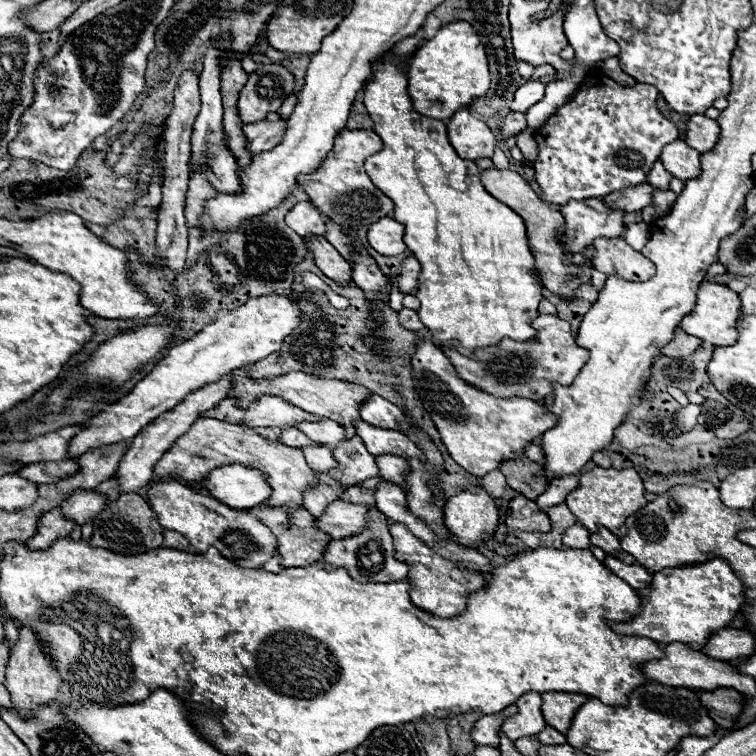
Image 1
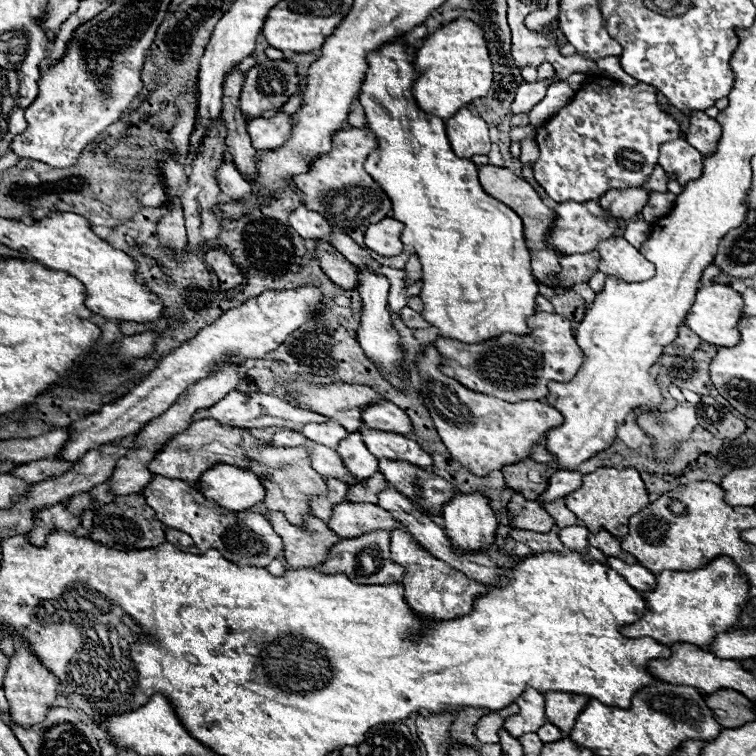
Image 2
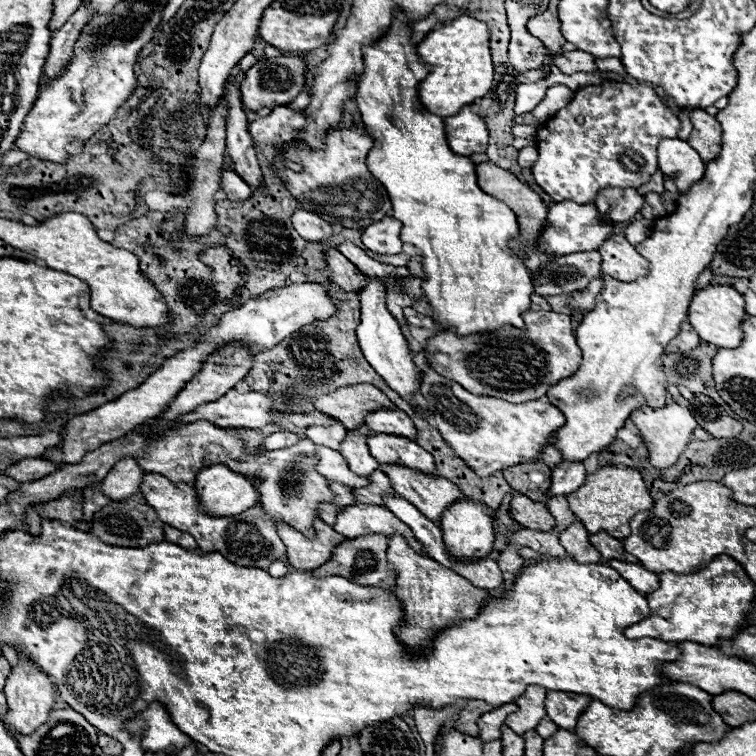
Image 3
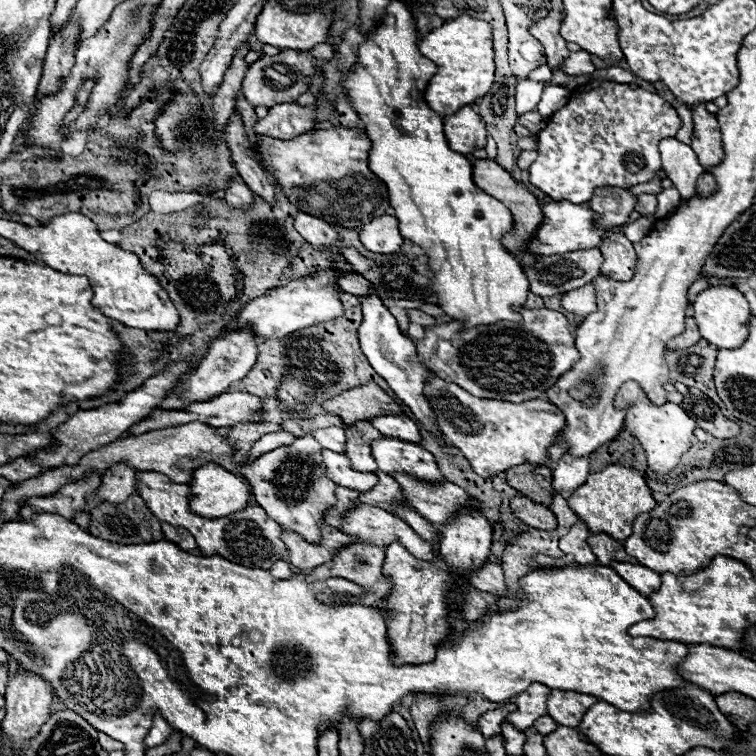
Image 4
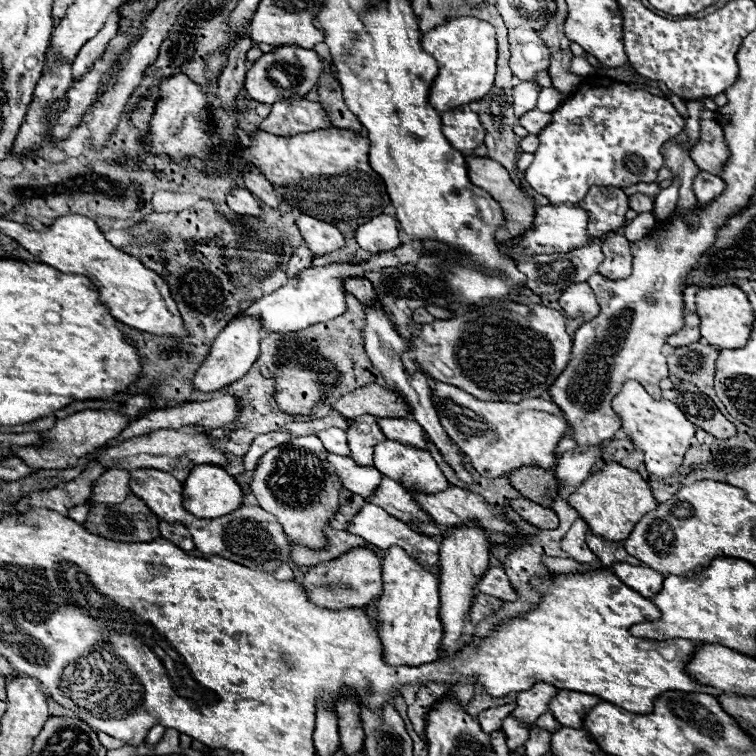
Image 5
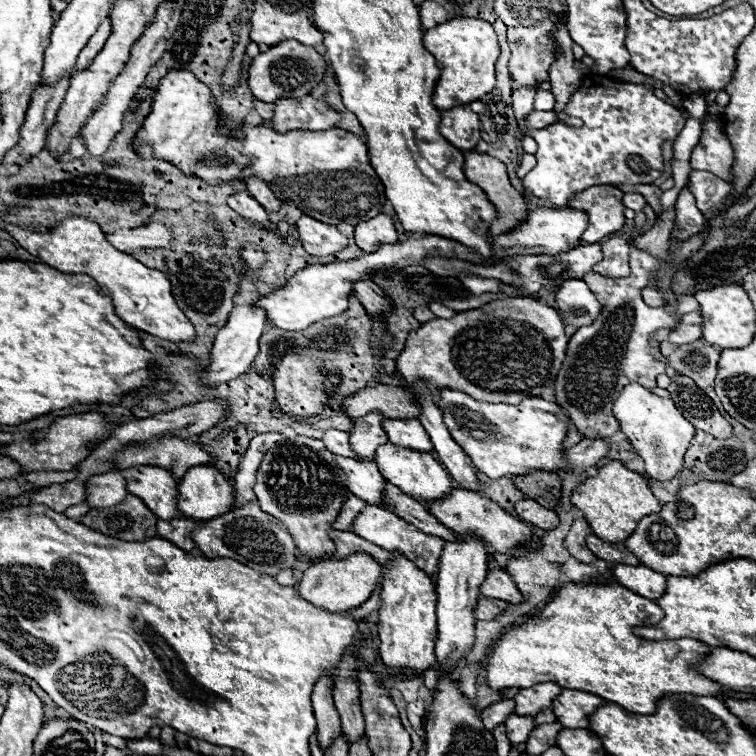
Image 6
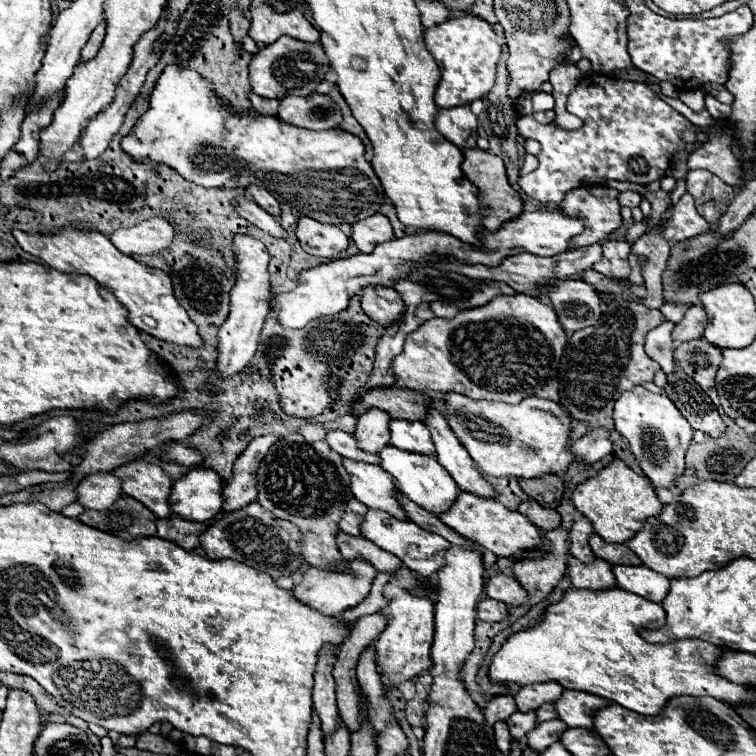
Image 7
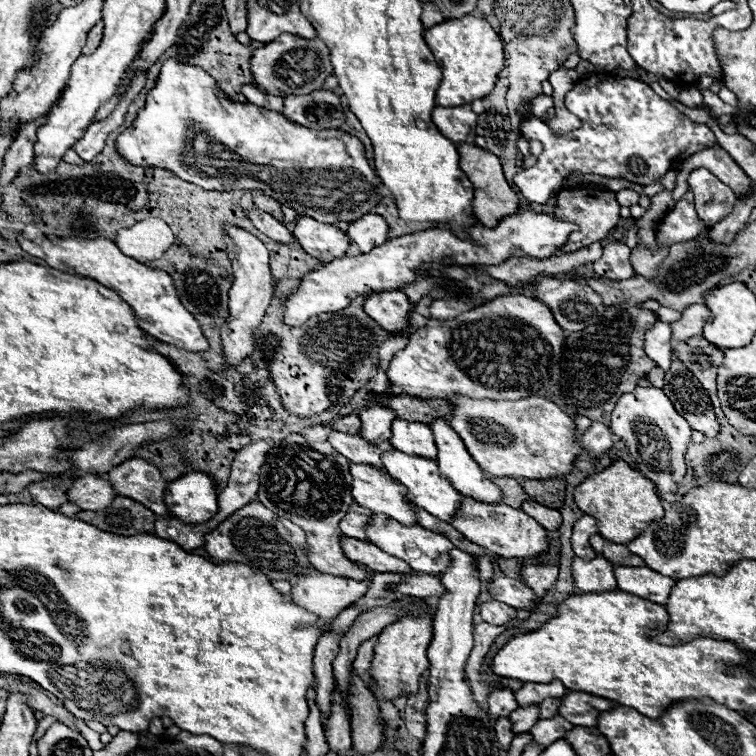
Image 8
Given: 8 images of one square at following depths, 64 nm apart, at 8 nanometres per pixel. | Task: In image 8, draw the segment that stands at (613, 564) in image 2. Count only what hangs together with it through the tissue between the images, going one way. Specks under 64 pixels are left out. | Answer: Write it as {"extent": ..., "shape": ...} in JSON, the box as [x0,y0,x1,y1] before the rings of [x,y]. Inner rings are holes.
{"extent":[614,566,674,604],"shape":[[[648,566],[642,568],[614,568],[614,576],[618,580],[618,590],[640,596],[650,602],[664,604],[670,588],[674,586],[674,578],[662,576]]]}

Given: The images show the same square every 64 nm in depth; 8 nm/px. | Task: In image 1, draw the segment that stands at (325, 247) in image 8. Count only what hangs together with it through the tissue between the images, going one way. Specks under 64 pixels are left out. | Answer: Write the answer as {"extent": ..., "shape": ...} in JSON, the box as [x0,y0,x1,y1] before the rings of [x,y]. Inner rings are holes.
{"extent":[286,200,326,238],"shape":[[[310,200],[298,202],[288,214],[286,214],[286,224],[298,232],[302,238],[306,236],[324,236],[326,226],[324,218],[318,212],[318,208],[310,206]]]}

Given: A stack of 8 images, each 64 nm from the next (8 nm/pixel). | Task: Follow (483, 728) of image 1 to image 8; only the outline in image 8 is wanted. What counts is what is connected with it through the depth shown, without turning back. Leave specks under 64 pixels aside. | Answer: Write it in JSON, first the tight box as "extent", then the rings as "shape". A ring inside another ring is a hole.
{"extent":[488,690,518,718],"shape":[[[492,690],[488,696],[488,714],[494,718],[508,718],[518,708],[512,690]]]}

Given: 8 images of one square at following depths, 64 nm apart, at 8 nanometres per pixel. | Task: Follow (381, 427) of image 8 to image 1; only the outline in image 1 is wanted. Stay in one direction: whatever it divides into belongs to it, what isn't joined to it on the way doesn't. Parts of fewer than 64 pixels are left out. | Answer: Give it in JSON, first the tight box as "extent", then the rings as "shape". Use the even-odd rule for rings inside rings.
{"extent":[328,436,378,488],"shape":[[[354,436],[352,440],[342,440],[332,454],[338,466],[332,468],[328,476],[332,476],[342,488],[358,486],[364,480],[378,476],[378,466],[374,462],[374,456],[366,452],[366,446],[358,436]]]}

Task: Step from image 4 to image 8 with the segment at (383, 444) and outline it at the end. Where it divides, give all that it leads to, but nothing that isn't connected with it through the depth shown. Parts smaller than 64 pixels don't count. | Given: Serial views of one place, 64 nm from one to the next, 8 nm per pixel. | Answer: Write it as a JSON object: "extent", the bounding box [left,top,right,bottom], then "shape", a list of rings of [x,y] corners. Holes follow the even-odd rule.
{"extent":[382,450,462,520],"shape":[[[394,450],[394,452],[382,454],[382,462],[384,462],[384,470],[390,476],[394,476],[402,486],[408,488],[408,498],[416,506],[420,506],[426,512],[430,512],[432,516],[436,516],[440,520],[450,520],[456,514],[456,510],[460,508],[462,496],[454,490],[454,486],[450,484],[450,480],[446,480],[444,476],[440,476],[436,460],[418,458],[418,456],[410,456],[410,454],[404,454],[400,450]]]}

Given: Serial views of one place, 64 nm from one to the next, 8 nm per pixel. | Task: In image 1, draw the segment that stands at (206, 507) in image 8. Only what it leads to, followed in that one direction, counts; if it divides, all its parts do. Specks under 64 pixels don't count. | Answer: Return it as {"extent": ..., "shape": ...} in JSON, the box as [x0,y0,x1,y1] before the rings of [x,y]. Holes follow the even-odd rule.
{"extent":[204,464,272,510],"shape":[[[238,464],[212,470],[204,480],[204,490],[234,510],[246,510],[264,504],[272,494],[264,472]]]}

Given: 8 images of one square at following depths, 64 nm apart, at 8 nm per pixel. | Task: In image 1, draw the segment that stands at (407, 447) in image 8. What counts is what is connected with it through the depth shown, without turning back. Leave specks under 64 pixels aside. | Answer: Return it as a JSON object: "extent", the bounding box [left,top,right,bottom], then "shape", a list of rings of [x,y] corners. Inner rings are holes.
{"extent":[360,394,408,430],"shape":[[[372,394],[362,402],[360,418],[366,420],[368,424],[372,424],[372,426],[378,426],[378,428],[400,430],[400,426],[402,428],[408,426],[408,420],[406,420],[404,412],[398,406],[394,406],[392,402],[378,396],[378,394]]]}

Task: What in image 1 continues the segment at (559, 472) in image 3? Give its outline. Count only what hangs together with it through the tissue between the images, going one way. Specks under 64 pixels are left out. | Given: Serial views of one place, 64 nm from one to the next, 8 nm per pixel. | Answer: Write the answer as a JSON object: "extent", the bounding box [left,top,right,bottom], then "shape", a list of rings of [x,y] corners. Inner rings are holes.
{"extent":[534,476,578,512],"shape":[[[578,476],[554,478],[554,480],[548,484],[546,492],[542,492],[534,502],[536,502],[540,508],[544,508],[544,512],[546,512],[548,508],[558,506],[560,502],[564,502],[566,496],[568,496],[576,486],[578,486]]]}

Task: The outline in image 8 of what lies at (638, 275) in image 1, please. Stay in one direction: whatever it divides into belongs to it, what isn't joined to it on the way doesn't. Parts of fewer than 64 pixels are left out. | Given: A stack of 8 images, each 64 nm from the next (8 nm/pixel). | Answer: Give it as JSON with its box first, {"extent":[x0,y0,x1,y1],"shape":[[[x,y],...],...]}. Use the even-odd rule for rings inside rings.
{"extent":[592,242,634,280],"shape":[[[610,242],[604,246],[604,254],[600,260],[592,264],[594,272],[602,278],[610,280],[628,280],[634,270],[630,264],[630,248],[622,242]]]}

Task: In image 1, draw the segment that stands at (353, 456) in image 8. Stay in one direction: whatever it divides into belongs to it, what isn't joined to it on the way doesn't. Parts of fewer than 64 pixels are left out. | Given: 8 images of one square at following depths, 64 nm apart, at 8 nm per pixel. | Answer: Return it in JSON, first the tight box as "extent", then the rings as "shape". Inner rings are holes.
{"extent":[298,418,344,448],"shape":[[[322,418],[318,422],[300,422],[298,428],[306,436],[310,436],[310,440],[316,440],[316,442],[332,446],[332,448],[344,438],[344,428],[338,422],[328,420],[328,418]]]}

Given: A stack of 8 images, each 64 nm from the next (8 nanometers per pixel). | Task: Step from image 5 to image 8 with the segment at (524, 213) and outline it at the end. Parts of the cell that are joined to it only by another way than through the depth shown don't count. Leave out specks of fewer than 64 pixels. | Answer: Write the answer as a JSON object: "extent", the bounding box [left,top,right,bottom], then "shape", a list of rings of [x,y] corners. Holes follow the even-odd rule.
{"extent":[458,144,518,228],"shape":[[[458,144],[458,152],[460,152],[460,168],[466,172],[466,176],[474,184],[474,214],[476,214],[476,218],[488,228],[498,226],[498,222],[502,218],[506,218],[518,210],[518,194],[508,186],[498,156],[486,152],[484,148],[472,146],[472,144]]]}

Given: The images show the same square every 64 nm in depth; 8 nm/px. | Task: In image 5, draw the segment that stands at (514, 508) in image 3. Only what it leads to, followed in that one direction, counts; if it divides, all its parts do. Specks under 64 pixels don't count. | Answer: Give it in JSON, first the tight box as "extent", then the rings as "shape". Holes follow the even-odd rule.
{"extent":[510,498,558,530],"shape":[[[516,498],[510,502],[510,506],[530,524],[534,524],[540,530],[550,530],[550,528],[558,528],[558,516],[550,510],[544,508],[540,504],[534,504],[528,498]]]}

